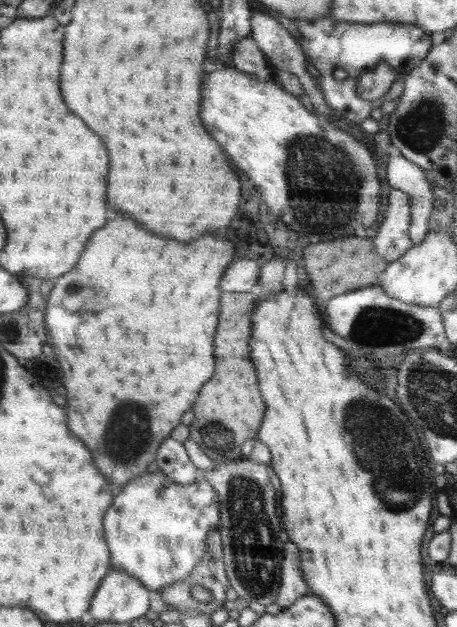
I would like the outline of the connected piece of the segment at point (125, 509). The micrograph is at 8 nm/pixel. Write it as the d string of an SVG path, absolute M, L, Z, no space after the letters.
M147 471L138 478L133 478L118 490L118 496L112 500L104 516L104 538L110 553L110 567L131 574L153 593L162 590L167 584L188 578L206 552L207 534L218 527L219 503L218 493L202 477L188 484L174 482L162 471Z

